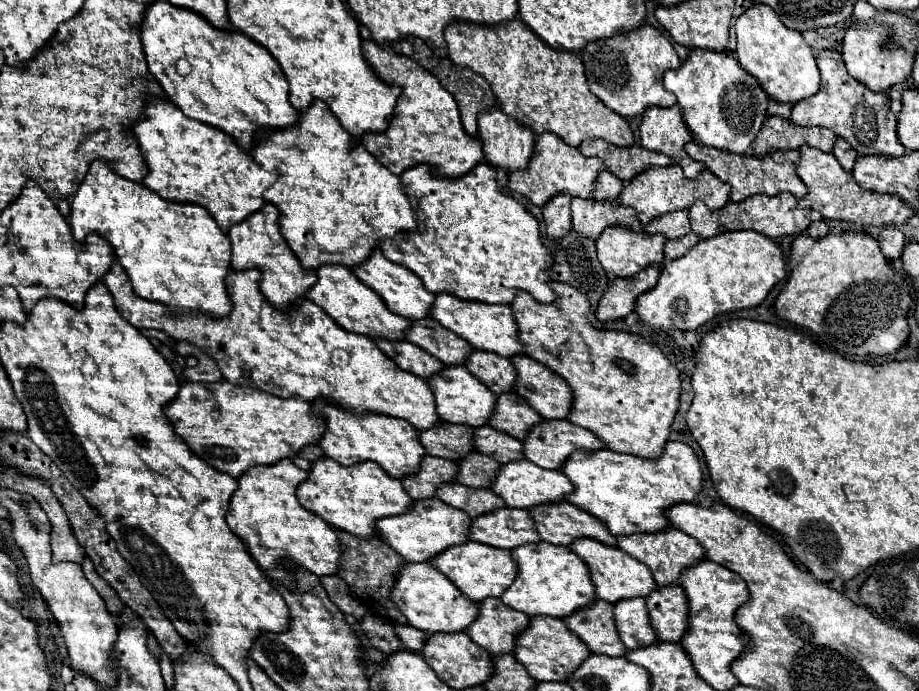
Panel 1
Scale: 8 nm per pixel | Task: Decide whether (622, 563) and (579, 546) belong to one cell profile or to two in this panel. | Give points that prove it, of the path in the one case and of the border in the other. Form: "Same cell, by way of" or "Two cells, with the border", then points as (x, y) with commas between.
Same cell, by way of (619, 558)

